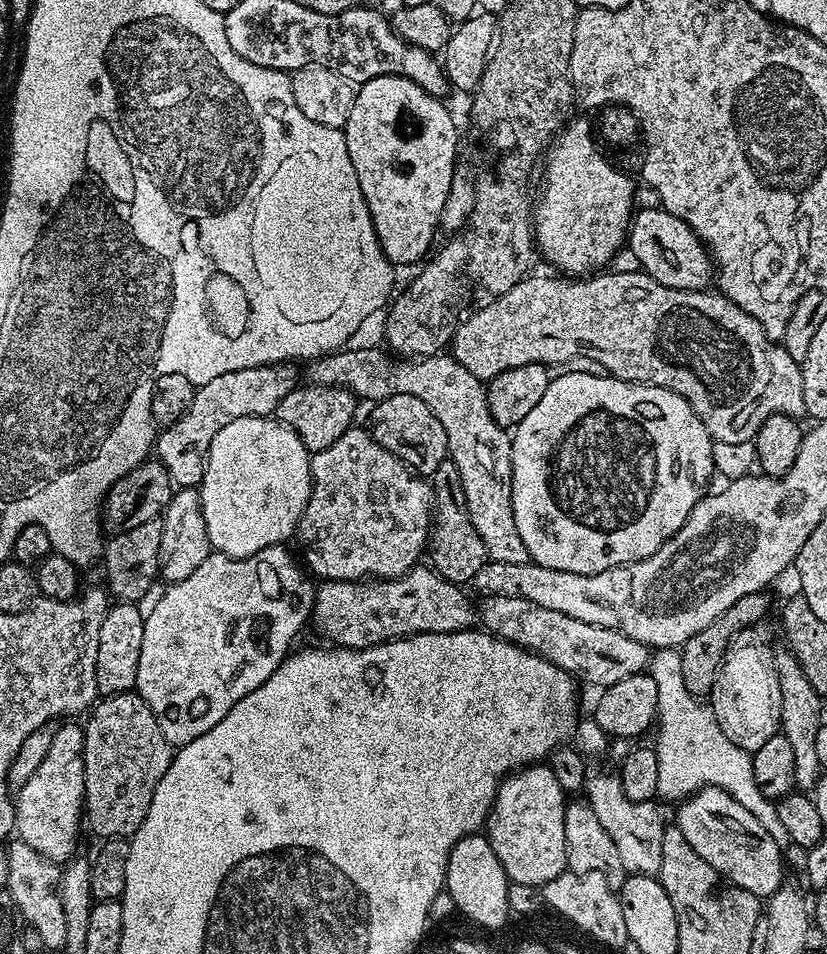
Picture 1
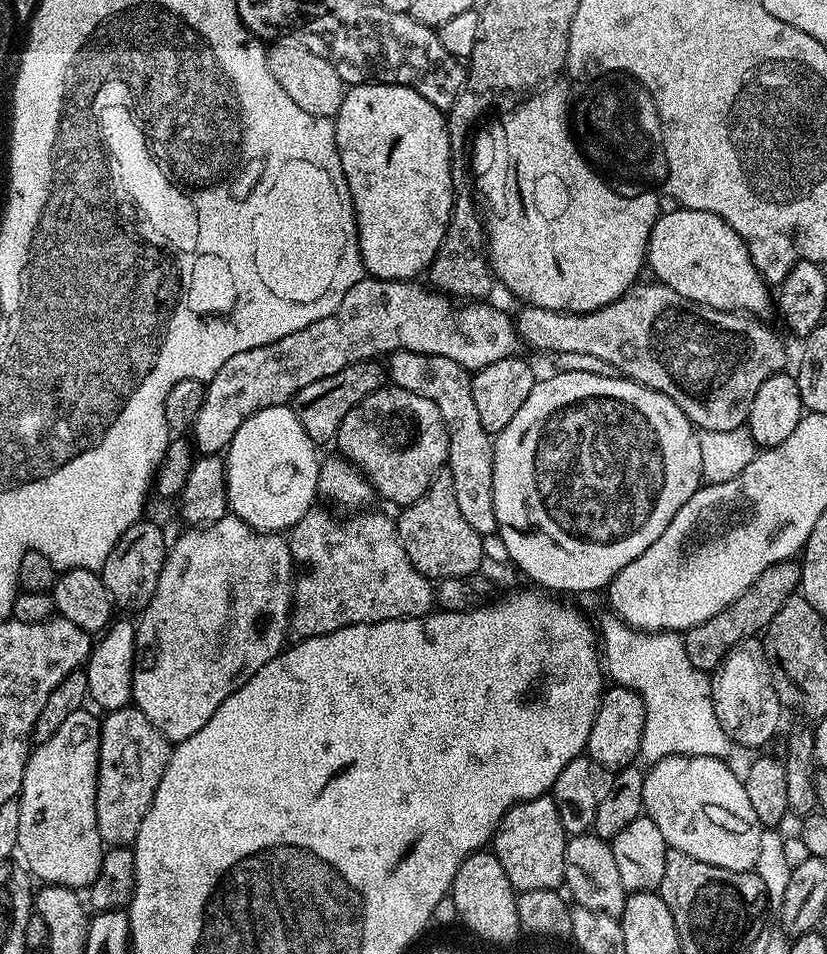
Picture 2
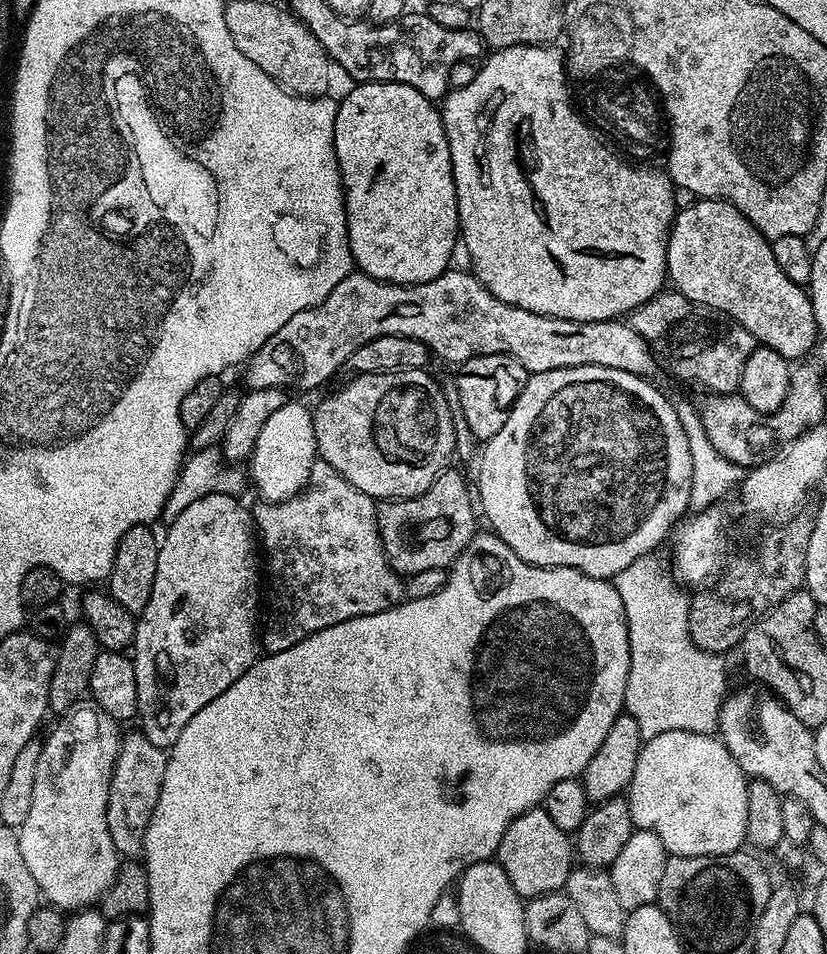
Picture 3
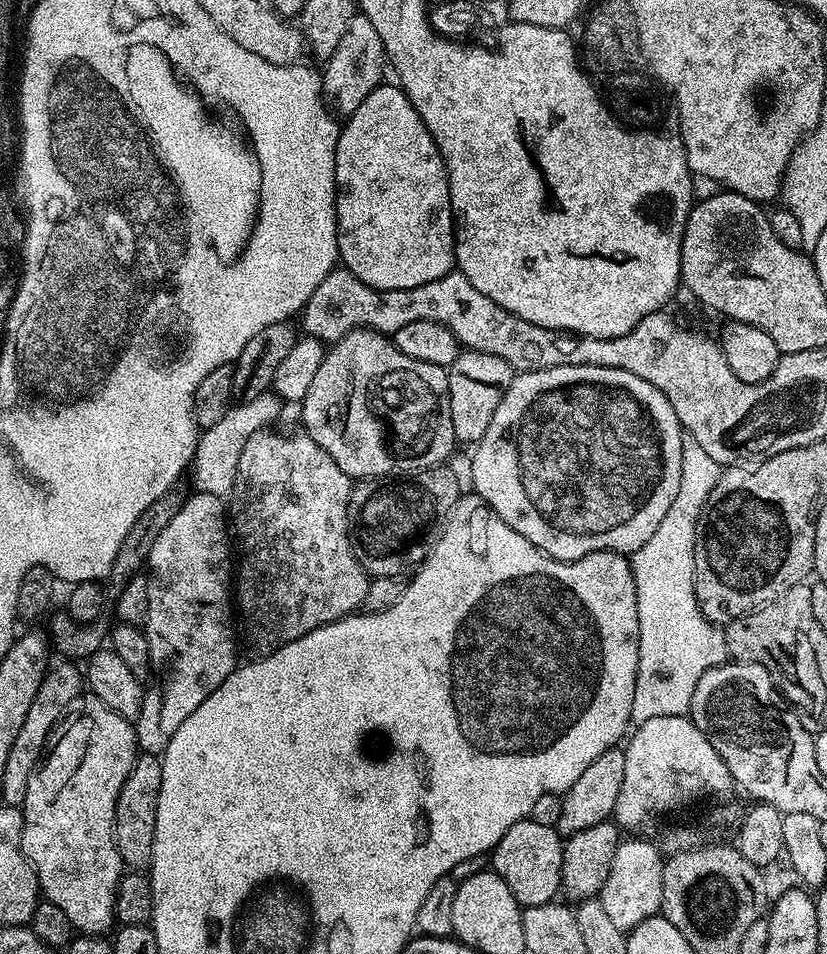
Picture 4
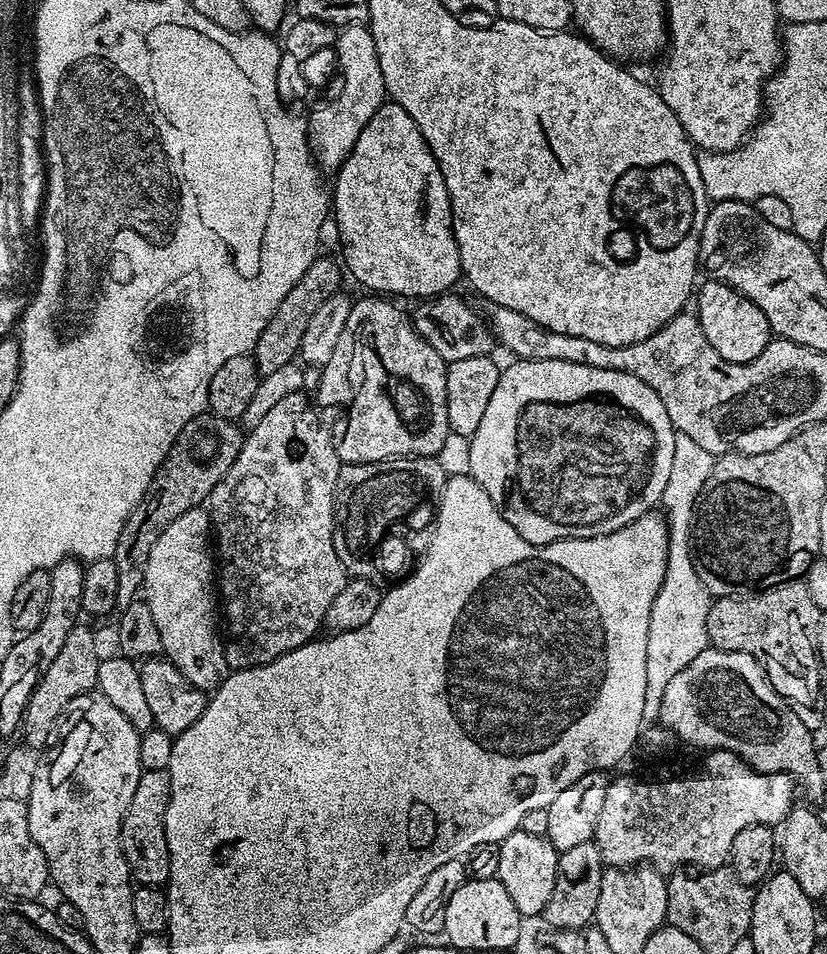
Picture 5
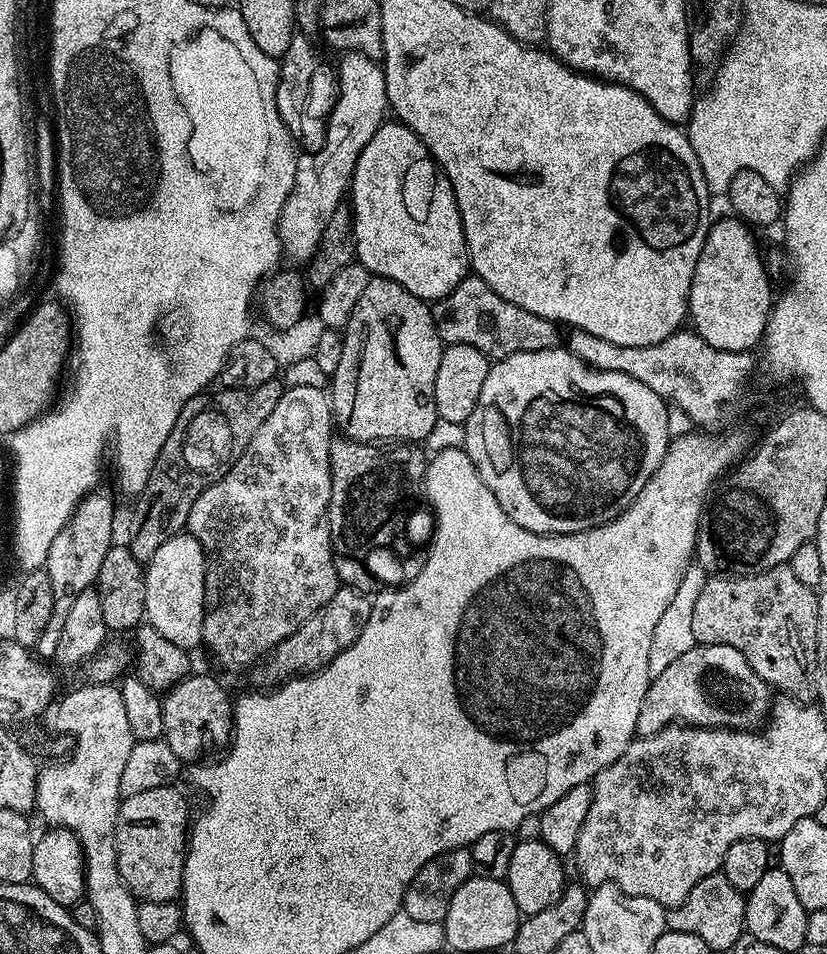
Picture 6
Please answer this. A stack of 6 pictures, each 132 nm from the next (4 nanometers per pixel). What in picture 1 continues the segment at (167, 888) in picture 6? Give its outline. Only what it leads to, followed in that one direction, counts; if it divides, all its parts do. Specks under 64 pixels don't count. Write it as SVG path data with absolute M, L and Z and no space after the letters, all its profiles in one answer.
M139 692L105 696L95 707L88 724L83 725L86 824L92 827L96 838L131 838L142 826L146 810L150 810L154 790L170 766L174 748L166 742Z

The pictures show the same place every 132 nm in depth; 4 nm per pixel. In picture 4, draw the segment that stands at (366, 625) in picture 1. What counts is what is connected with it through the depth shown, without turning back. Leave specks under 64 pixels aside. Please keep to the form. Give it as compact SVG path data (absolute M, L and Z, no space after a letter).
M276 430L255 432L246 442L246 446L242 450L242 458L238 458L236 481L230 497L230 528L234 533L235 547L237 544L241 554L244 555L240 560L240 573L237 576L235 573L234 576L234 604L238 609L238 624L240 620L241 626L244 627L244 640L248 643L249 650L252 651L251 655L256 658L274 654L274 650L310 634L310 630L318 630L330 622L341 620L343 616L353 615L363 605L370 583L369 573L361 564L357 549L352 549L354 541L348 527L348 503L353 481L345 472L338 470L334 458L330 458L330 454L326 454L326 450L322 450L322 446L318 446L318 442L314 442L314 438L310 438L306 434L279 436L278 433L272 431Z

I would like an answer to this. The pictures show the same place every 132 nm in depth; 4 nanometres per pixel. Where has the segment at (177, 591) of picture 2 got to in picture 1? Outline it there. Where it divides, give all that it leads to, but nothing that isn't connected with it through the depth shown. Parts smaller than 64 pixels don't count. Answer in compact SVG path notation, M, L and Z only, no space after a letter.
M275 544L246 558L230 558L213 551L190 578L168 584L156 605L147 609L135 691L150 706L168 744L189 744L206 734L206 730L218 726L239 700L246 698L250 690L258 690L290 655L292 642L312 615L314 584L297 557L292 557L286 549Z

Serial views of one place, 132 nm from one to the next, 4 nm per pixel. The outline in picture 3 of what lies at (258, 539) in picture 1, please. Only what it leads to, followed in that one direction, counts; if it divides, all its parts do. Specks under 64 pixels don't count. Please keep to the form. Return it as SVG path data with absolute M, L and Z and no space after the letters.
M285 402L262 426L250 457L250 480L256 483L263 499L268 502L289 500L304 491L312 465L317 463L316 439L314 438L313 409L304 404Z

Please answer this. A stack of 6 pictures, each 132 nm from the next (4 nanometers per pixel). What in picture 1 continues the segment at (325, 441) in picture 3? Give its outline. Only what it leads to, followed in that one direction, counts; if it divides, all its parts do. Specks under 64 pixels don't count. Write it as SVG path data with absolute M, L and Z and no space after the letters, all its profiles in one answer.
M394 394L379 401L373 408L376 409L372 412L370 425L372 436L413 472L425 478L431 477L432 472L449 459L446 430L442 430L442 422L434 418L430 406L426 406L422 398L414 398L410 394Z

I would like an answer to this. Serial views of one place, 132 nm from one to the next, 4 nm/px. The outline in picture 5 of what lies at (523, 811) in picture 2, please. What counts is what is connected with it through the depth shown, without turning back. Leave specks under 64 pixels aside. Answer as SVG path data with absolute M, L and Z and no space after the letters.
M521 830L512 832L505 840L501 840L498 849L500 852L495 879L500 880L502 886L506 886L506 894L510 894L514 906L518 906L521 917L539 917L546 902L550 902L550 894L554 894L554 877L558 875L560 853L547 836Z

